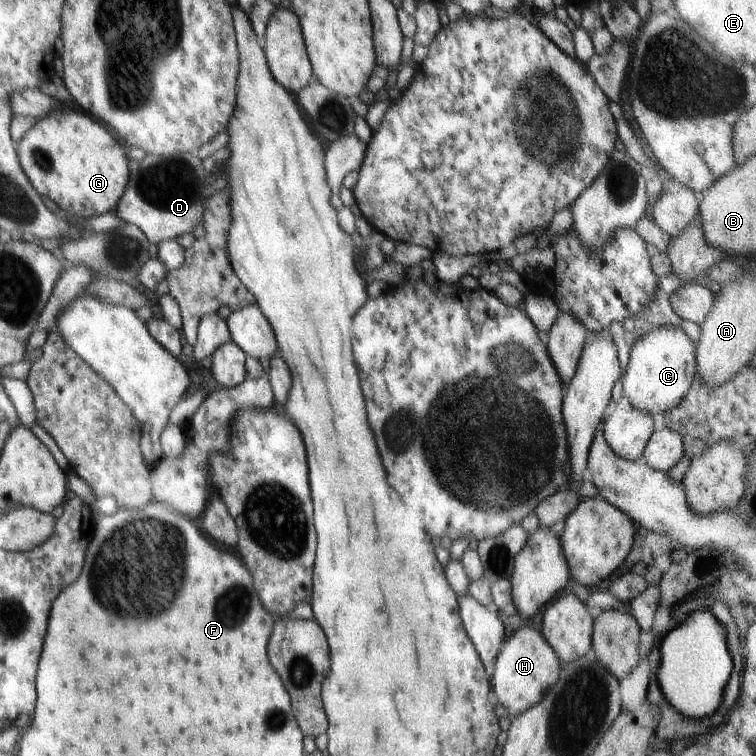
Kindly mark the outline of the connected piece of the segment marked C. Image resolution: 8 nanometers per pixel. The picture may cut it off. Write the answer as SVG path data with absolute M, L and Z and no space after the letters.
M653 328L630 343L626 373L621 376L623 394L632 407L650 416L664 414L683 400L697 374L696 343L680 328Z

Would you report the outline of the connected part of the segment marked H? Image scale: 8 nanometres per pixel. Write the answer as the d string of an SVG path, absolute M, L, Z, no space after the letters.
M520 628L508 640L502 641L494 662L491 688L494 700L500 702L512 717L524 714L536 706L544 694L558 682L562 663L541 633L533 628Z

